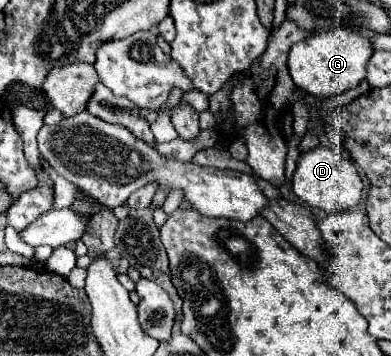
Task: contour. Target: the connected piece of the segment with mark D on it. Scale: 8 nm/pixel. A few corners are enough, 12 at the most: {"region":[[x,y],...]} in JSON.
{"region":[[330,148],[300,154],[292,190],[330,214],[354,208],[356,164]]}

